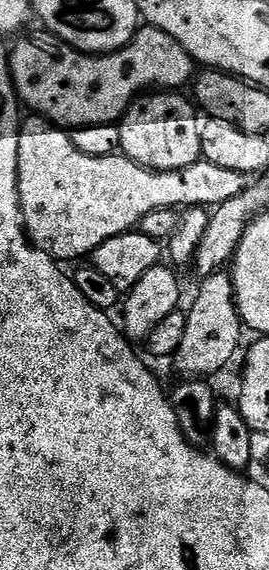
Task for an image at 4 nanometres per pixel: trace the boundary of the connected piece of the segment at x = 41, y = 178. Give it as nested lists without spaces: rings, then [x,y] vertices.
[[[31,117],[31,120],[24,122],[19,128],[19,144],[17,145],[17,181],[19,182],[19,208],[23,214],[23,228],[27,230],[27,237],[31,244],[37,249],[41,249],[46,255],[51,256],[56,261],[64,261],[63,259],[79,259],[90,256],[92,251],[96,251],[105,241],[109,241],[109,237],[117,237],[126,231],[134,231],[138,228],[143,218],[148,217],[149,213],[155,210],[165,210],[167,208],[190,209],[192,207],[201,207],[204,209],[214,209],[220,207],[225,201],[233,201],[233,197],[237,197],[249,186],[248,176],[241,173],[233,173],[231,169],[220,169],[217,165],[206,161],[200,161],[189,165],[180,171],[149,171],[147,168],[137,165],[126,155],[116,153],[109,157],[89,157],[85,153],[81,153],[77,149],[77,145],[73,145],[70,134],[64,128],[57,127],[53,123],[48,123],[45,119]]]

